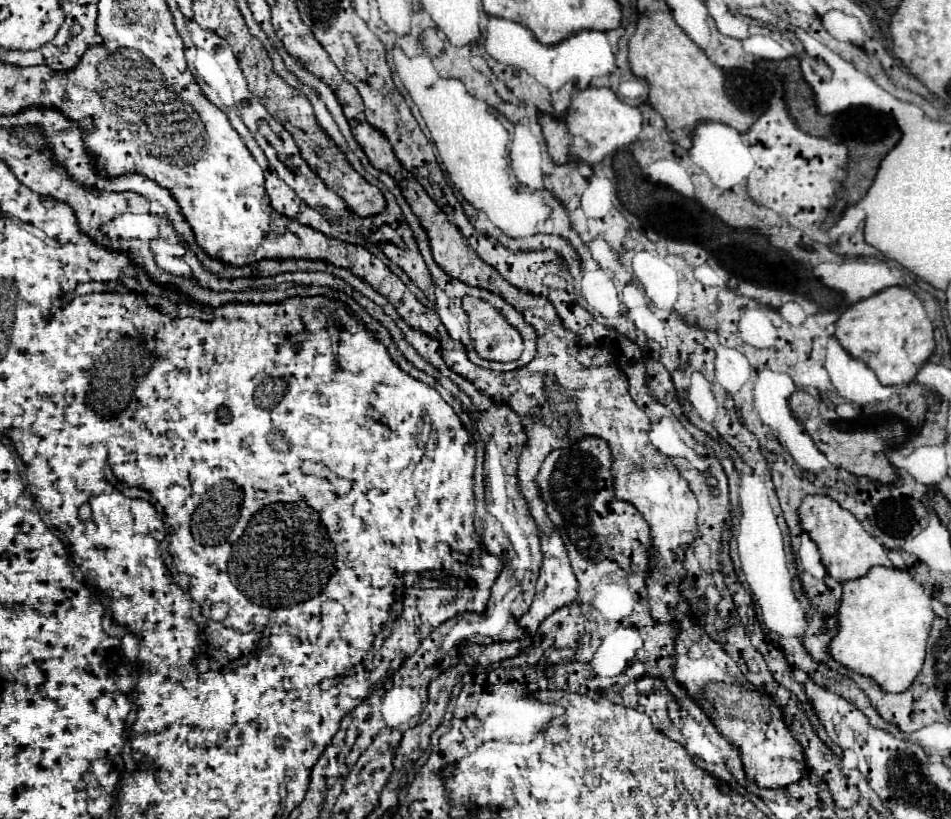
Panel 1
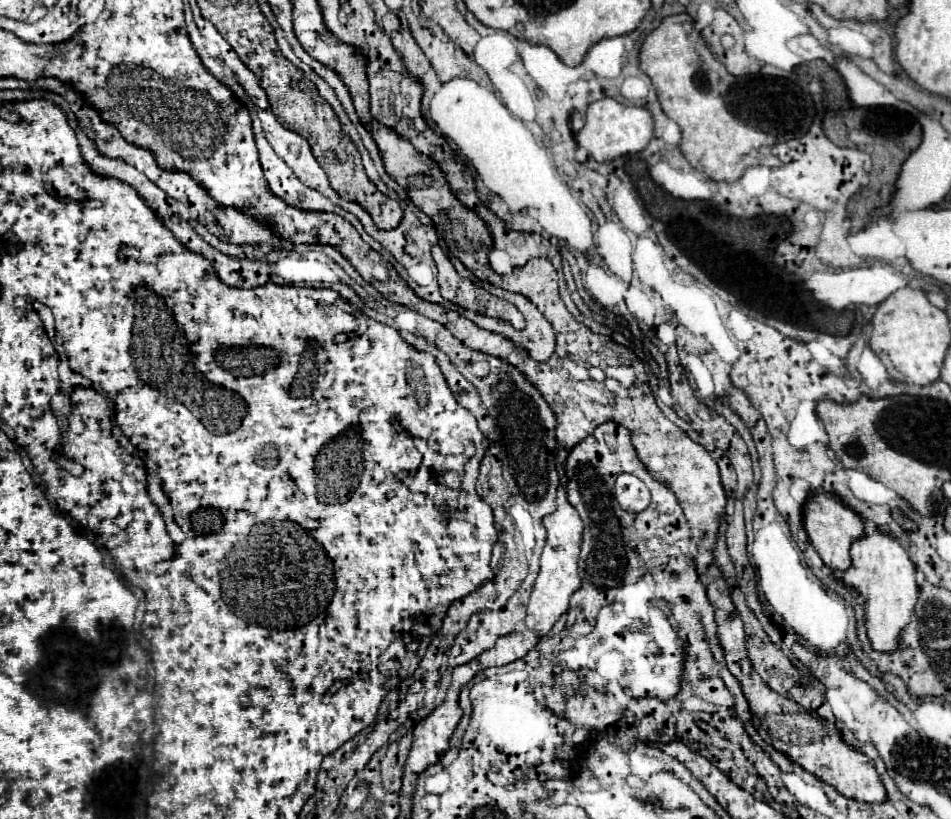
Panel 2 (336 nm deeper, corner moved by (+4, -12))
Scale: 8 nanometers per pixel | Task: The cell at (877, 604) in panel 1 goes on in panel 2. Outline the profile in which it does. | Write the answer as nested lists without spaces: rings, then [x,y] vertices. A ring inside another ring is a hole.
[[[882,532],[856,540],[850,554],[852,566],[844,572],[844,584],[852,586],[864,598],[864,620],[870,646],[876,652],[894,654],[900,646],[902,630],[910,624],[914,606],[918,602],[916,568],[898,540]]]

